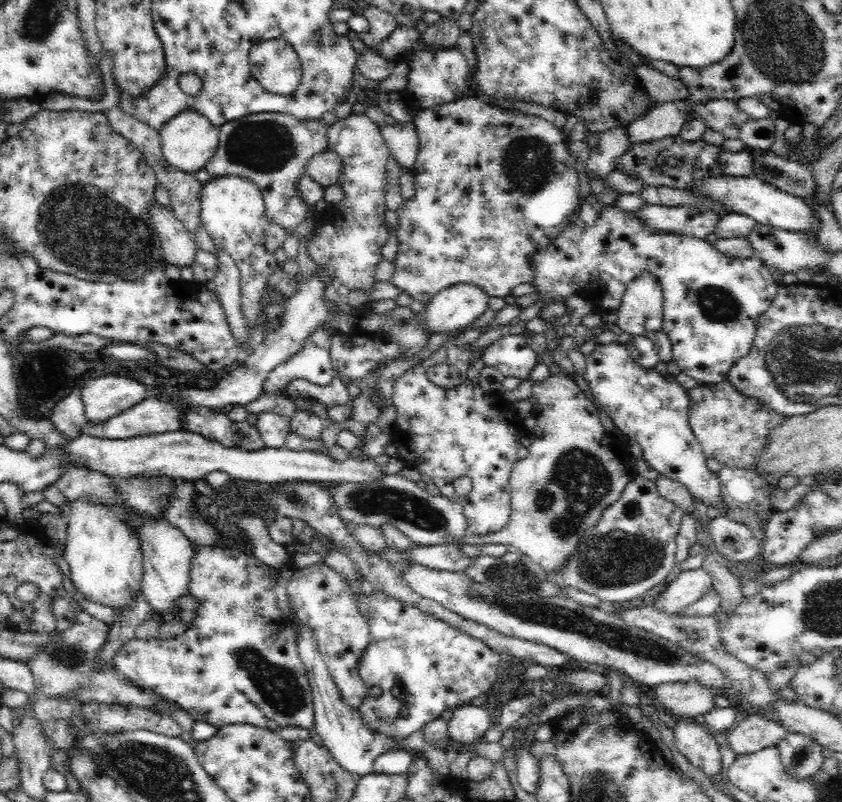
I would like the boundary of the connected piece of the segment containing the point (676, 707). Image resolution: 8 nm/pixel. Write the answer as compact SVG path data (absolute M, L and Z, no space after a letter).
M698 681L667 682L653 687L656 698L666 712L672 712L672 716L700 720L709 710L714 708L714 698L718 694L712 693L706 685L700 685Z

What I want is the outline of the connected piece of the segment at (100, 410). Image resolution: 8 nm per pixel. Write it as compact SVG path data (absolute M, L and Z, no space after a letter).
M104 375L82 386L88 421L103 421L142 402L147 396L148 384L128 375Z

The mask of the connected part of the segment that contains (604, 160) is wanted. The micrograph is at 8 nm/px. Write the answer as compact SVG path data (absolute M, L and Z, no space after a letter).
M626 126L612 128L600 134L600 143L592 148L587 164L587 175L606 178L616 170L615 160L623 155L629 146Z

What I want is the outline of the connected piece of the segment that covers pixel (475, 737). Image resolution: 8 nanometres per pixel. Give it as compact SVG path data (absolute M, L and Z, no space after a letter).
M464 704L456 707L453 710L453 716L448 721L448 732L450 733L450 738L455 742L460 742L462 744L476 744L478 740L482 740L482 736L484 736L490 728L491 722L487 709L482 709L482 707L478 707L477 705L472 706Z

